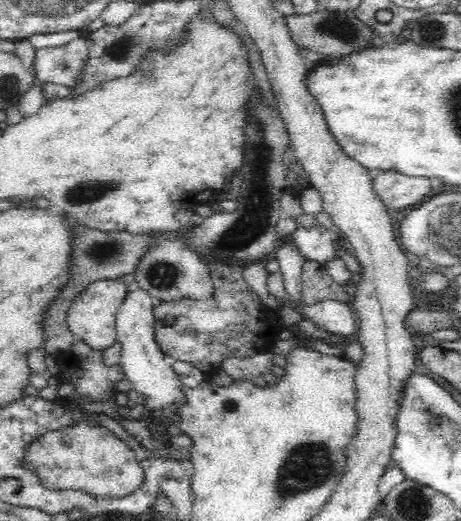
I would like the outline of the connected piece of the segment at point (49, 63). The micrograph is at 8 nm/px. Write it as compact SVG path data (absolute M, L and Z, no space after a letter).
M84 34L71 35L65 45L54 48L38 49L34 61L34 73L36 82L40 85L55 83L56 85L67 85L74 87L76 78L82 72L83 65L87 63L88 49Z

